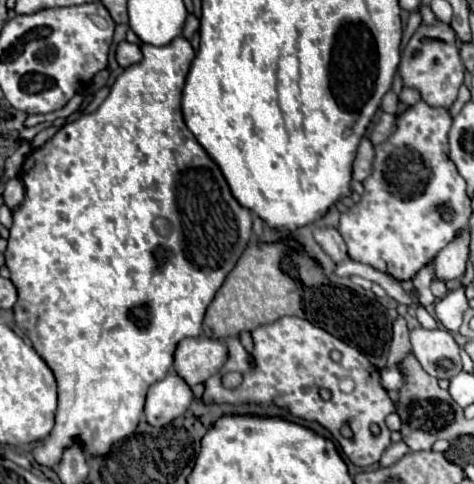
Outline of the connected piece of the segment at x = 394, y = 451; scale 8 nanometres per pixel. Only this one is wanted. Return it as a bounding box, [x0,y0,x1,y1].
[380,442,410,466]

